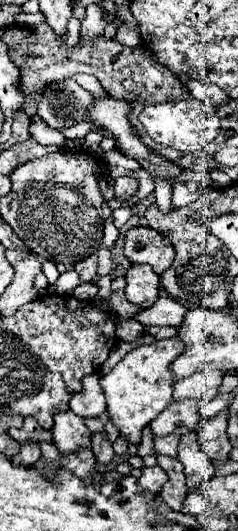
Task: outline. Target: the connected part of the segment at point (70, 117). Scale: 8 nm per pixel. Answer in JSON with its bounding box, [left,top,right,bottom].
[38,79,92,129]

